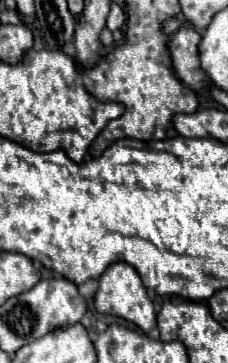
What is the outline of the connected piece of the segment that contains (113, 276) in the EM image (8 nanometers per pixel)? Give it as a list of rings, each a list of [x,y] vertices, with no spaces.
[[[116,262],[116,264],[108,266],[108,270],[100,276],[100,286],[94,296],[94,306],[100,314],[124,318],[124,320],[136,324],[142,332],[150,332],[156,326],[156,312],[146,294],[146,288],[144,288],[138,272],[124,262]]]

